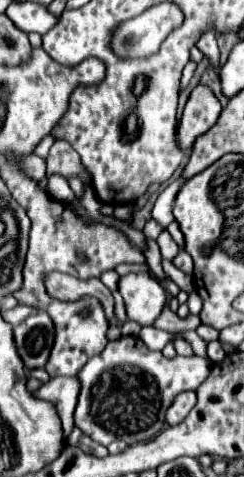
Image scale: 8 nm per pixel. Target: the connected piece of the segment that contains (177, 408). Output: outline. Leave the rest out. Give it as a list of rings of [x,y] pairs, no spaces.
[[[185,391],[185,393],[177,395],[177,399],[173,401],[173,405],[167,411],[167,423],[169,425],[181,423],[189,415],[189,411],[195,407],[195,403],[197,403],[197,393],[195,391]]]

